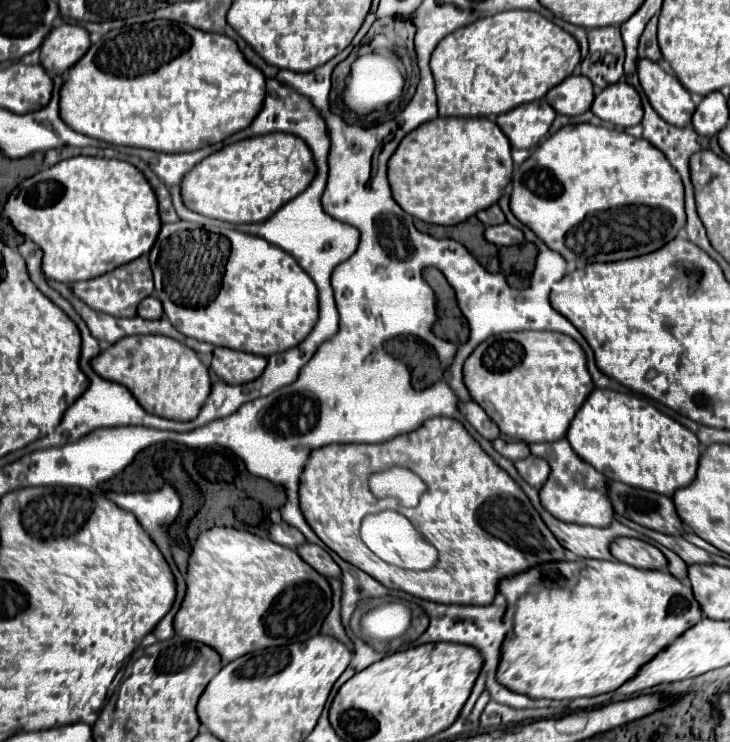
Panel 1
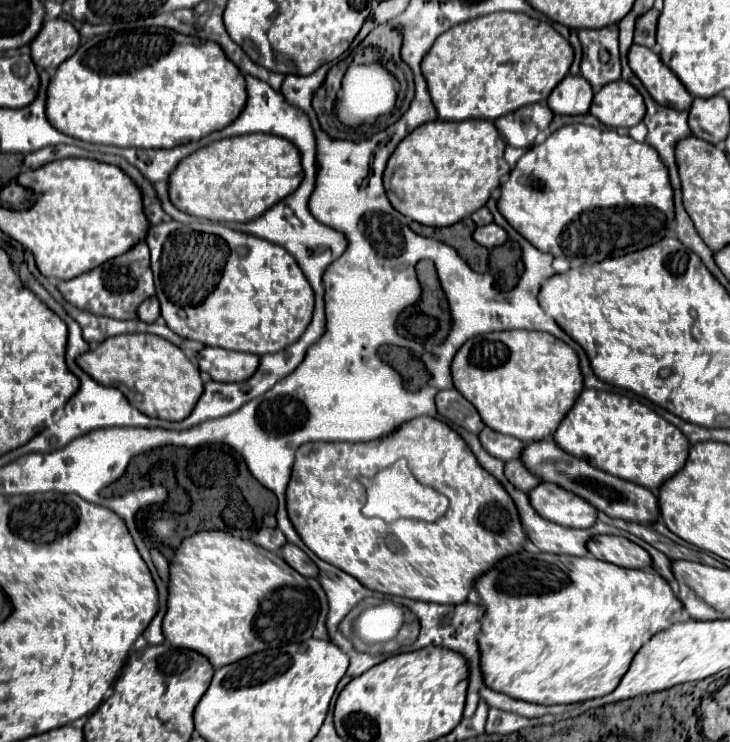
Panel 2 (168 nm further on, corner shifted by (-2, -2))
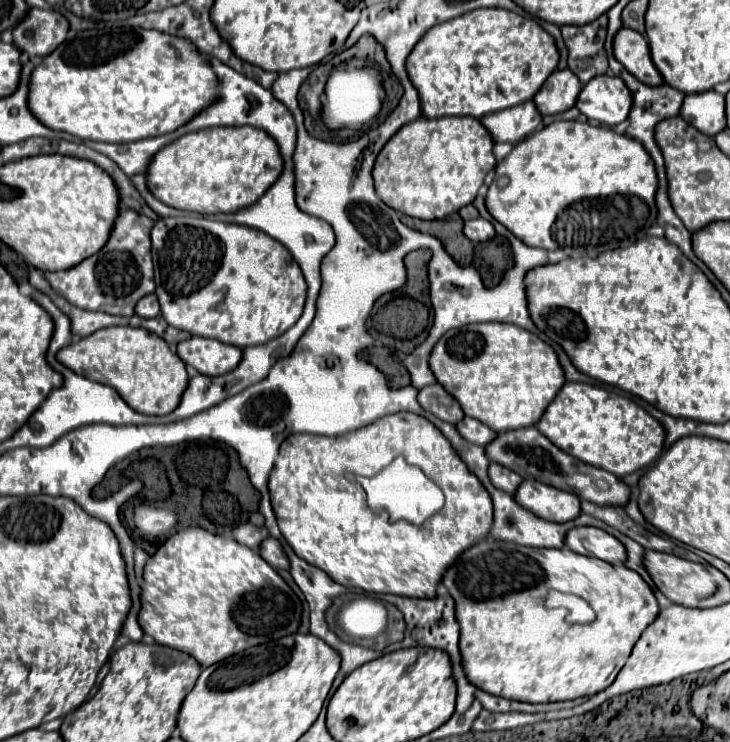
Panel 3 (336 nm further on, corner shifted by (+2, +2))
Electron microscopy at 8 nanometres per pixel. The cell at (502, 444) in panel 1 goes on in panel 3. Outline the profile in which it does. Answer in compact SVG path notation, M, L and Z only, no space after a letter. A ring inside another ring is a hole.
M464 416L458 424L456 424L460 436L472 444L478 444L478 446L484 446L488 444L488 440L492 440L496 436L496 432L492 432L488 426L484 426L482 422L478 420L472 420L468 416Z

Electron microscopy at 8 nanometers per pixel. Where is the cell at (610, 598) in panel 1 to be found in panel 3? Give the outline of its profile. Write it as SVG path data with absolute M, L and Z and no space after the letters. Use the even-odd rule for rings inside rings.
M486 538L460 554L460 558L444 572L442 584L454 598L456 622L460 628L462 668L470 684L500 698L532 704L574 700L608 688L626 664L644 628L660 610L648 584L634 570L622 564L608 564L604 560L580 556L568 548L528 548Z

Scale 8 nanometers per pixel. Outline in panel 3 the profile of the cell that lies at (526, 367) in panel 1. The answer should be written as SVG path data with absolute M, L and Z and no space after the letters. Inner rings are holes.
M500 322L466 324L462 328L448 330L444 338L440 338L434 350L430 352L428 364L436 382L460 402L464 414L480 420L482 424L486 424L490 430L498 434L504 430L534 426L566 382L564 372L558 364L558 356L546 342L526 332L524 328L518 328L514 324L500 324Z

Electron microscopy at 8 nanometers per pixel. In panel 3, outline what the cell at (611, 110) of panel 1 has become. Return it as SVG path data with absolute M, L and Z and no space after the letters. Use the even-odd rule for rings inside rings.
M608 74L592 78L576 100L576 108L592 126L606 128L619 125L619 129L627 129L630 106L630 90L622 78Z

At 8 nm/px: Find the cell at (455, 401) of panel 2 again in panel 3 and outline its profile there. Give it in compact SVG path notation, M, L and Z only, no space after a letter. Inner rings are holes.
M438 384L424 386L418 392L418 402L426 412L432 412L436 418L450 424L456 424L464 416L464 412L460 410L460 404Z

